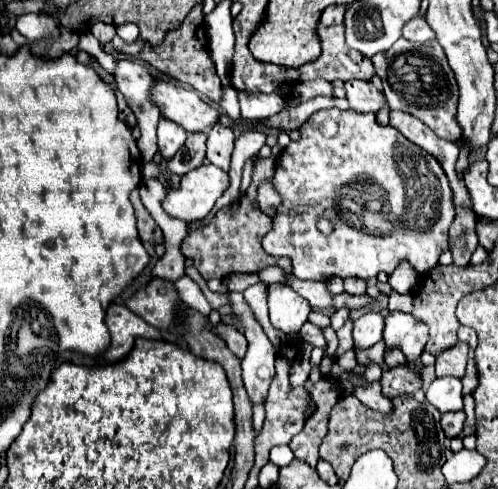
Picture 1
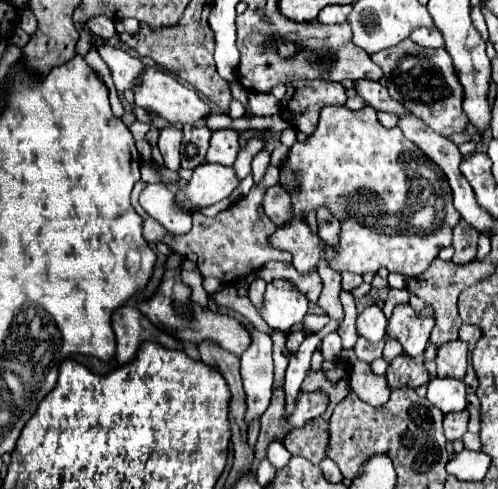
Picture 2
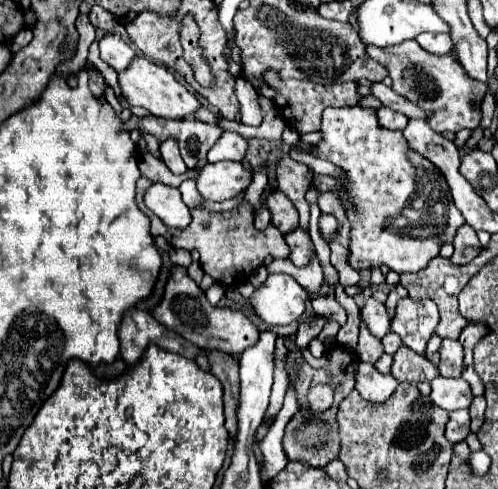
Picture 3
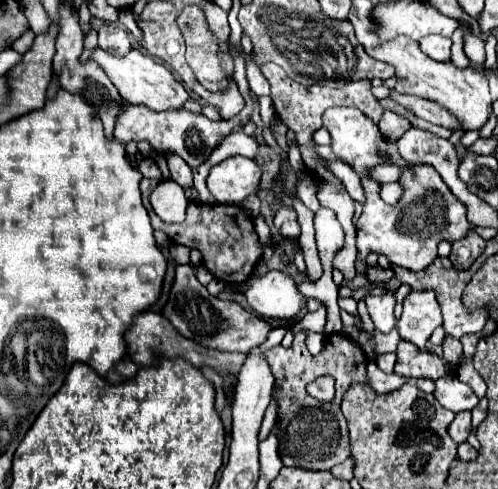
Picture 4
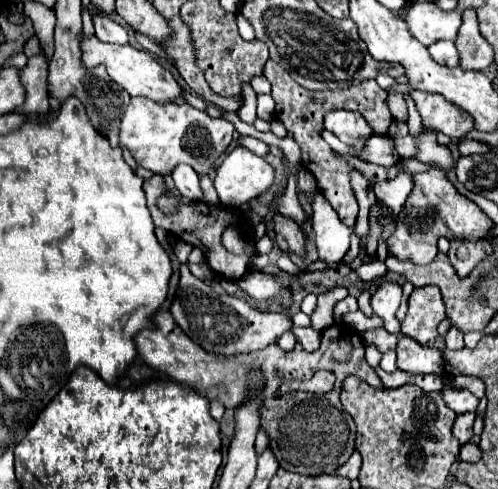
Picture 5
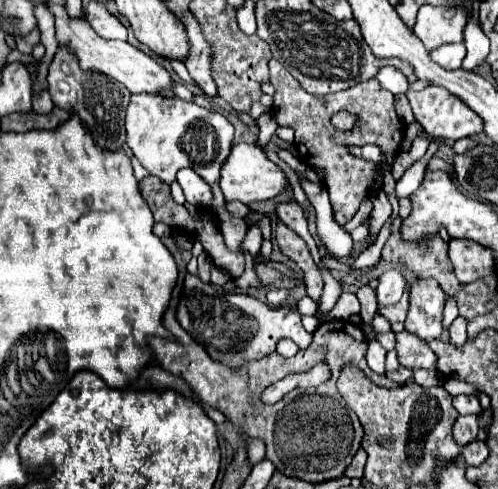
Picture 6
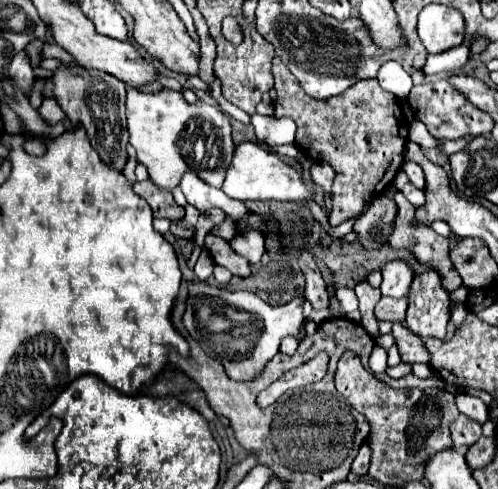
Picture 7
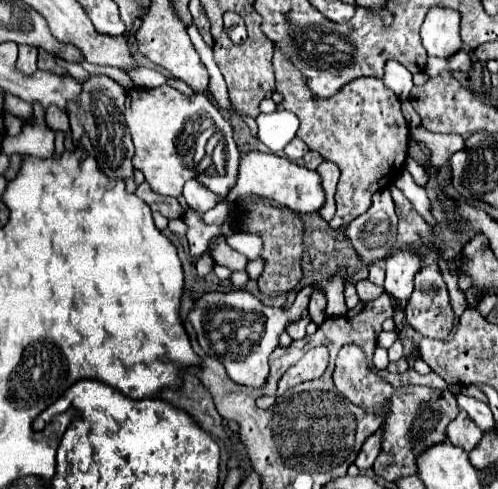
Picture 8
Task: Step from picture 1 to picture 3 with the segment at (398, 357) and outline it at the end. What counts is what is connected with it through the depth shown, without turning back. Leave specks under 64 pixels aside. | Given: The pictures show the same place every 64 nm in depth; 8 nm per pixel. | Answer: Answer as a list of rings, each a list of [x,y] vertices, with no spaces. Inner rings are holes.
[[[388,332],[380,342],[382,342],[386,354],[394,354],[402,346],[402,340],[400,340],[400,336],[396,336],[396,332]]]

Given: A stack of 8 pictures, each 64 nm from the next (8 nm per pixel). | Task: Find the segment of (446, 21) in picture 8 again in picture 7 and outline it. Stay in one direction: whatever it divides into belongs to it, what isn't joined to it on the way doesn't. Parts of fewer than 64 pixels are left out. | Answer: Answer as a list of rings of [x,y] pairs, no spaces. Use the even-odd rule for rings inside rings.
[[[430,4],[420,12],[418,36],[430,54],[440,54],[464,42],[464,18],[456,8]]]

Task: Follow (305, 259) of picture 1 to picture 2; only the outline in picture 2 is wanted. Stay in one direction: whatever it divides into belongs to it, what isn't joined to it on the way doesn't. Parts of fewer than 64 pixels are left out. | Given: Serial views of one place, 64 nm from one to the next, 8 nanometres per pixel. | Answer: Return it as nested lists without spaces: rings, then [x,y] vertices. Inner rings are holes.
[[[326,106],[320,112],[320,122],[314,134],[308,136],[304,144],[296,142],[290,148],[290,156],[286,162],[286,170],[280,174],[280,180],[288,184],[294,218],[270,238],[270,244],[280,250],[288,250],[294,258],[292,264],[298,272],[310,272],[318,266],[322,256],[328,258],[330,266],[338,272],[372,272],[376,274],[382,266],[390,272],[398,272],[404,276],[420,276],[430,262],[438,256],[440,248],[450,246],[452,242],[452,228],[460,222],[460,214],[452,206],[452,190],[446,182],[444,172],[420,152],[410,140],[404,140],[400,128],[384,128],[374,108],[350,110],[346,106]],[[320,206],[330,208],[336,218],[342,222],[340,244],[332,250],[326,242],[322,242],[316,234],[310,232],[306,220],[302,220],[302,212],[318,210]]]

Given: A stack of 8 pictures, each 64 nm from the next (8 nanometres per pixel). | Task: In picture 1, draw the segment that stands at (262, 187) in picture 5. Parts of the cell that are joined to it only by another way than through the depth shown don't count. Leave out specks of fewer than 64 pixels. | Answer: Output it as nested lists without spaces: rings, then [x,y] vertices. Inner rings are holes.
[[[202,164],[200,168],[182,176],[180,186],[166,196],[162,206],[174,218],[182,218],[186,222],[202,220],[228,186],[228,172],[214,164]]]

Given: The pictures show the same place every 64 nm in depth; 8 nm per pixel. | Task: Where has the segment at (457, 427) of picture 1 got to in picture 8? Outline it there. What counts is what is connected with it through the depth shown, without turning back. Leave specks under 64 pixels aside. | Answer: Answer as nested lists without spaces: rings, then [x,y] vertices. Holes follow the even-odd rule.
[[[462,410],[450,424],[448,424],[448,432],[446,432],[448,440],[454,446],[464,448],[466,452],[472,452],[472,448],[476,448],[476,444],[482,438],[482,430],[476,426],[476,422]]]

